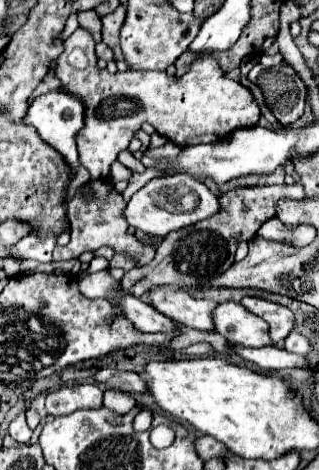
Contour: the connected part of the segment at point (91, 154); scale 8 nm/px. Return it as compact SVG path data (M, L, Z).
M78 27L68 39L62 53L62 61L66 61L66 67L56 67L56 77L62 81L62 91L76 95L86 105L86 125L76 135L80 163L90 171L92 179L106 179L110 165L116 161L116 155L128 147L132 135L136 129L140 129L142 123L150 123L162 137L174 141L180 147L200 145L200 143L216 143L222 137L230 135L236 129L252 127L260 119L260 107L254 101L252 95L244 95L236 103L236 81L226 77L214 59L202 57L198 59L192 69L182 77L170 77L164 71L116 71L110 73L106 69L98 69L96 51L94 51L94 39L92 35Z

